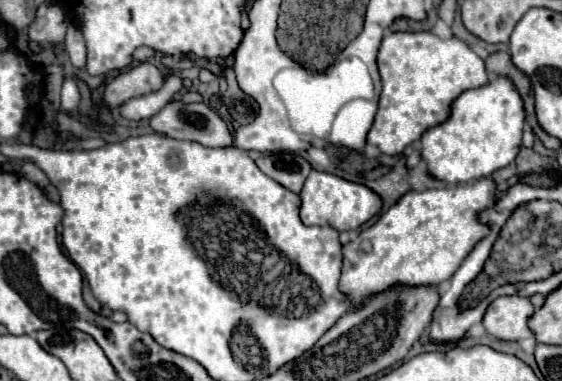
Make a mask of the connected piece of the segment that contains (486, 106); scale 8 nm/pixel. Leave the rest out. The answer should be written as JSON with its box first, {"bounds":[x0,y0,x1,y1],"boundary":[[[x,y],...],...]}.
{"bounds":[422,75,526,183],"boundary":[[[496,75],[486,85],[460,93],[450,105],[450,117],[422,135],[422,159],[428,163],[428,171],[446,183],[488,177],[516,159],[524,119],[526,111],[518,89],[508,77]]]}

